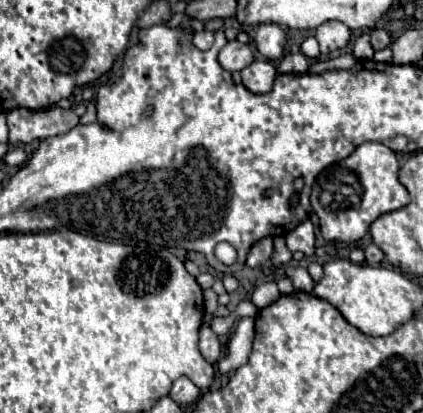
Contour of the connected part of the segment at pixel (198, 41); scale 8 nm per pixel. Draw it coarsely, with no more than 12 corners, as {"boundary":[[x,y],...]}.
{"boundary":[[203,30],[195,34],[193,44],[207,50],[213,44],[215,32]]}

